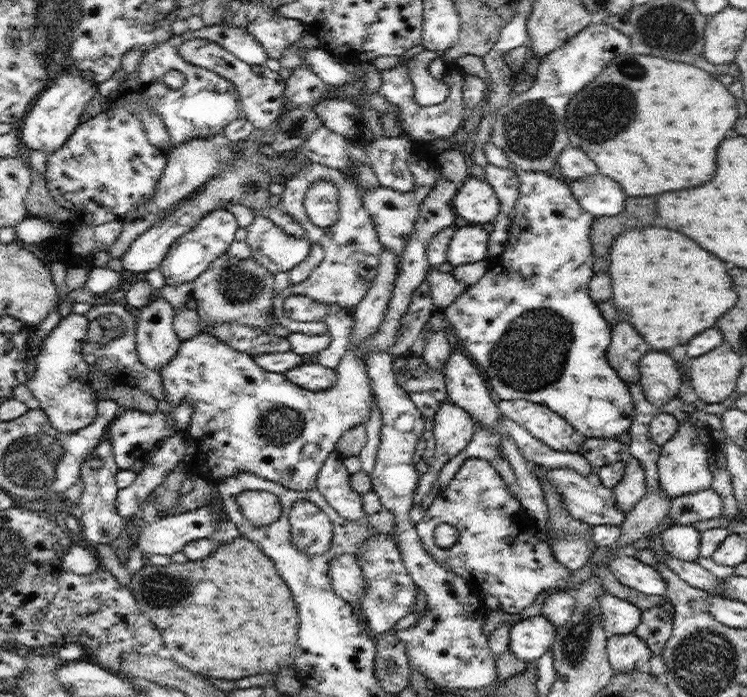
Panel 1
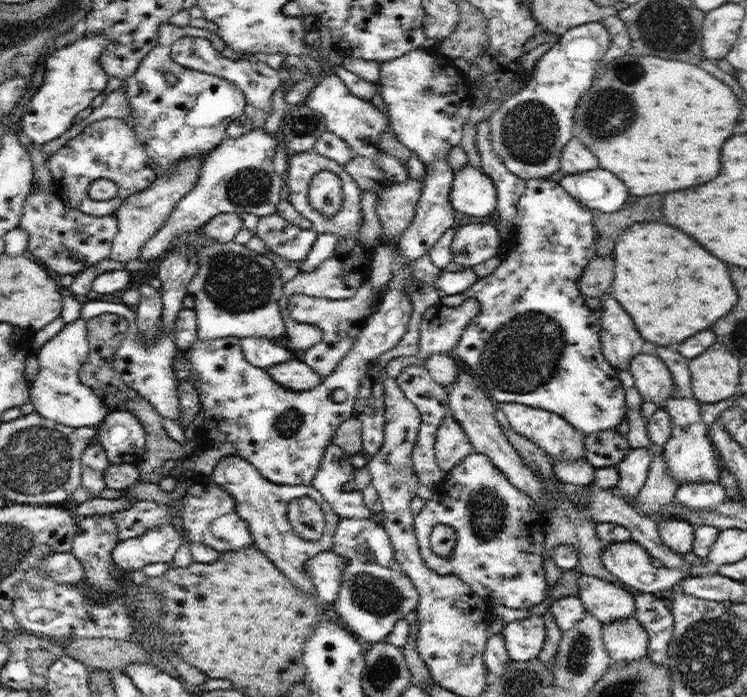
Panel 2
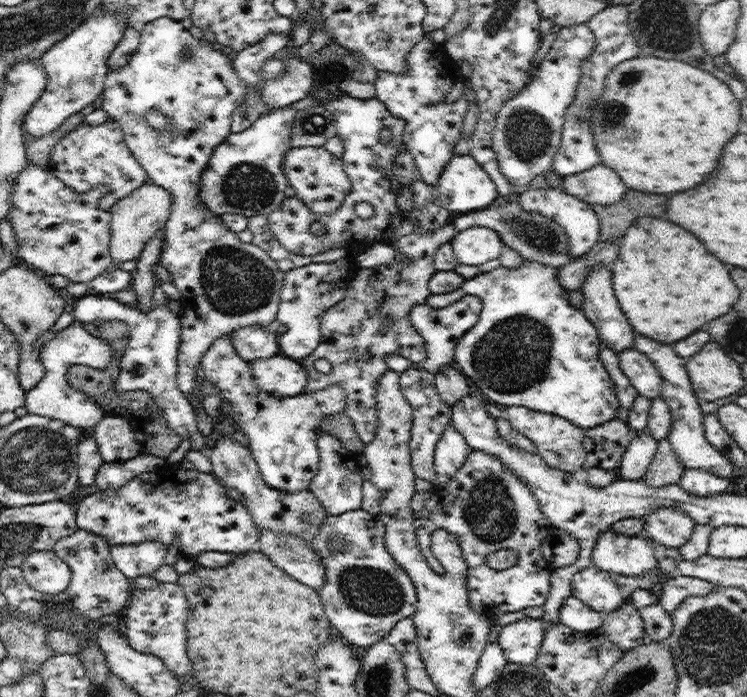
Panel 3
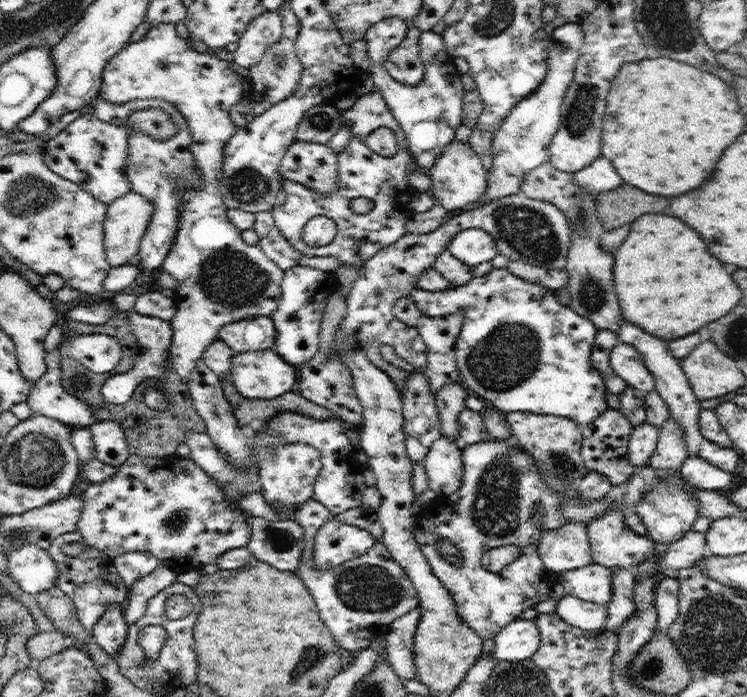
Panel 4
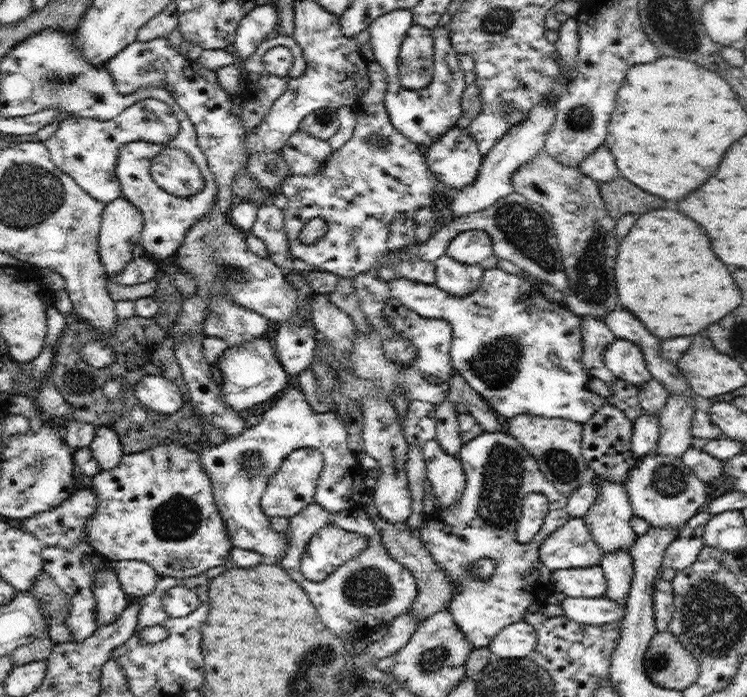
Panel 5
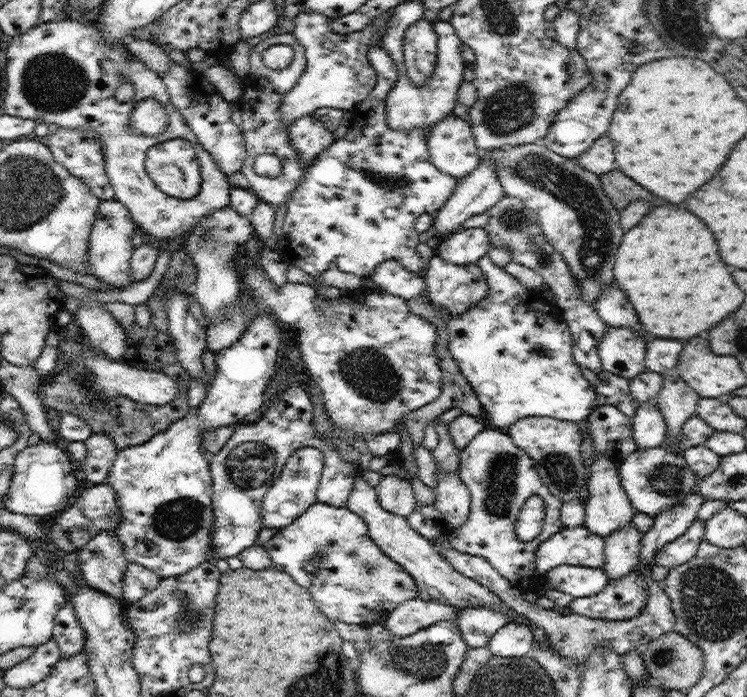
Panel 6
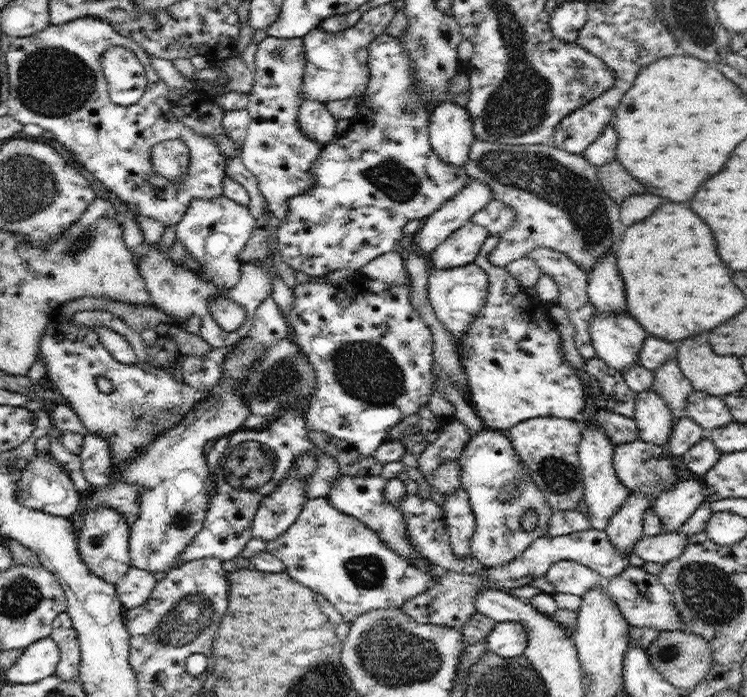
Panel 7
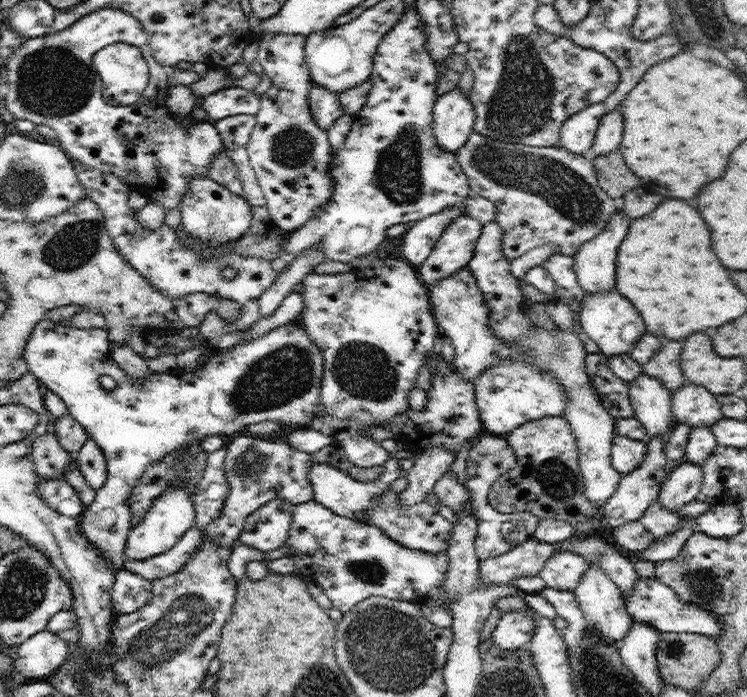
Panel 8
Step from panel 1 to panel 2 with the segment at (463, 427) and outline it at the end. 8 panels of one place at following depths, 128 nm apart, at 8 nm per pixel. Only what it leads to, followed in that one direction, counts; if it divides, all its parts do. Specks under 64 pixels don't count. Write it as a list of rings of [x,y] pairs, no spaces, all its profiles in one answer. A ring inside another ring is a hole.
[[[448,406],[435,440],[435,460],[438,467],[447,473],[474,450],[470,439],[462,430],[461,424],[454,418],[451,407]]]

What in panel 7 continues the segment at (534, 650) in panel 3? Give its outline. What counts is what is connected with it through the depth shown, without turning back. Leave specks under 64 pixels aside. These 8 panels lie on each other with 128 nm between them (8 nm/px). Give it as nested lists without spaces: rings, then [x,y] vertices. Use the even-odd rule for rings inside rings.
[[[518,622],[496,623],[487,636],[487,648],[506,658],[522,655],[528,644],[525,628]]]

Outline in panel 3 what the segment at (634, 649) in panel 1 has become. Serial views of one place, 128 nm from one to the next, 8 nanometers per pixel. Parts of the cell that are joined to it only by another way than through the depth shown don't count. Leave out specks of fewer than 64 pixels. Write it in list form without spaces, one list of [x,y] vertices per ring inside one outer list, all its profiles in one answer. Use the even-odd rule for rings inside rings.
[[[631,598],[625,600],[614,612],[603,615],[600,632],[613,646],[628,651],[647,640],[644,621]]]

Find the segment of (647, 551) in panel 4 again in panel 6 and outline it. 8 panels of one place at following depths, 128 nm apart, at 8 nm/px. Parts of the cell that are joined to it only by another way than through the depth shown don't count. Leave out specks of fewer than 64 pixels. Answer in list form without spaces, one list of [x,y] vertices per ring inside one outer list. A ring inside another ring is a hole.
[[[598,452],[593,464],[589,466],[588,499],[585,502],[585,522],[583,525],[590,532],[604,539],[613,532],[633,524],[633,518],[636,513],[624,487],[621,485],[618,463],[619,461],[607,456],[605,452]]]

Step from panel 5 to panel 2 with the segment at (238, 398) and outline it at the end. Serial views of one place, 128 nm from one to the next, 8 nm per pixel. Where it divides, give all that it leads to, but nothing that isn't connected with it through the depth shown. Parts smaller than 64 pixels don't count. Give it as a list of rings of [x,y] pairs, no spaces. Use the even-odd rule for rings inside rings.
[[[299,356],[282,362],[282,364],[275,364],[266,370],[278,384],[290,390],[305,391],[316,388],[323,381],[320,374],[302,362]]]

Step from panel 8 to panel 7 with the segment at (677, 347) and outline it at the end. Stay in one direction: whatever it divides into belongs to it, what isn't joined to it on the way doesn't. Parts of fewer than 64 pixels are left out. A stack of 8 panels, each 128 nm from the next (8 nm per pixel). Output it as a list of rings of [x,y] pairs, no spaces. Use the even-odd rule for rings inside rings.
[[[668,360],[653,373],[655,379],[652,389],[666,401],[675,420],[686,417],[687,398],[694,388],[680,370],[677,360]]]

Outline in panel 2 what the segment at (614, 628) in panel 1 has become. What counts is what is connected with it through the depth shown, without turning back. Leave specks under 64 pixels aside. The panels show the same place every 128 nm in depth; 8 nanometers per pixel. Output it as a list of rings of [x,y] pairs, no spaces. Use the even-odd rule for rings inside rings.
[[[581,573],[578,578],[578,598],[585,610],[589,610],[601,623],[611,624],[615,620],[635,616],[635,598],[621,586],[605,578]]]

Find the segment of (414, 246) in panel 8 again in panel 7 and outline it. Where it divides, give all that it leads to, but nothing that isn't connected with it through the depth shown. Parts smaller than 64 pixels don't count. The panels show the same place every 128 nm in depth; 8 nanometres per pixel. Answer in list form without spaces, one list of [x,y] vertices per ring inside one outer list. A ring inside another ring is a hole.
[[[470,179],[458,196],[454,196],[438,211],[422,220],[420,229],[414,234],[416,248],[420,250],[422,256],[430,256],[438,244],[458,228],[464,227],[474,214],[482,211],[492,200],[492,192],[486,184],[482,184],[482,180]]]

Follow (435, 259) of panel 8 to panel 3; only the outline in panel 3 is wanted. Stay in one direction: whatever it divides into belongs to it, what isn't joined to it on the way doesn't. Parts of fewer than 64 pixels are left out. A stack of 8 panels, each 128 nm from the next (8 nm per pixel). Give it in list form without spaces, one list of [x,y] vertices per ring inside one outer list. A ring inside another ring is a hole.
[[[471,227],[456,234],[451,240],[458,263],[480,267],[498,259],[504,251],[500,235],[490,228]]]

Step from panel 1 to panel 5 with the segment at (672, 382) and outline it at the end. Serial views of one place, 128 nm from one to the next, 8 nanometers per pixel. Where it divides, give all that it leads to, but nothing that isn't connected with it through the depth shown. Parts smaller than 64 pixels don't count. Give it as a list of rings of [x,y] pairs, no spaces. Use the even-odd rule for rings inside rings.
[[[617,338],[604,353],[606,366],[617,378],[631,382],[637,387],[652,377],[643,358],[640,348],[623,338]]]

